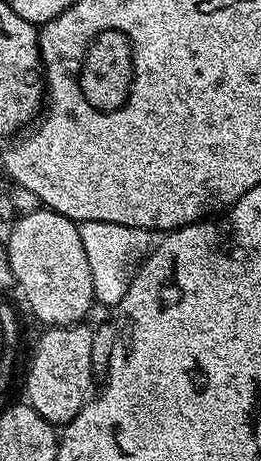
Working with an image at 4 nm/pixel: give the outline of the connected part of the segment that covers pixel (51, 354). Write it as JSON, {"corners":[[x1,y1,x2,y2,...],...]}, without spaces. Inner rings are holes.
{"corners":[[86,324,51,326,41,331,30,371,26,374,25,401,55,428,65,427,88,401,86,388,92,375,93,329]]}

